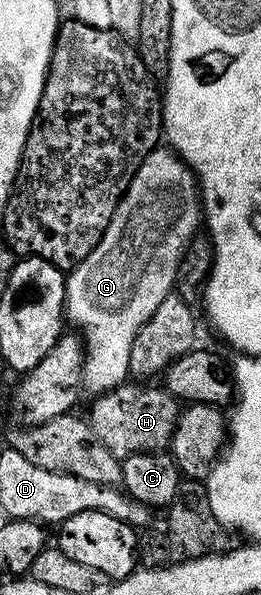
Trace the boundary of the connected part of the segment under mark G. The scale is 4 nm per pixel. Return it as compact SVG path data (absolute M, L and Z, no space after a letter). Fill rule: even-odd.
M158 147L145 156L131 179L127 191L117 205L111 223L103 231L97 246L78 265L68 270L65 279L64 316L78 325L85 346L83 385L90 394L106 393L117 385L126 384L130 376L131 343L155 307L174 292L176 269L186 245L202 228L201 191L192 169L168 147Z

